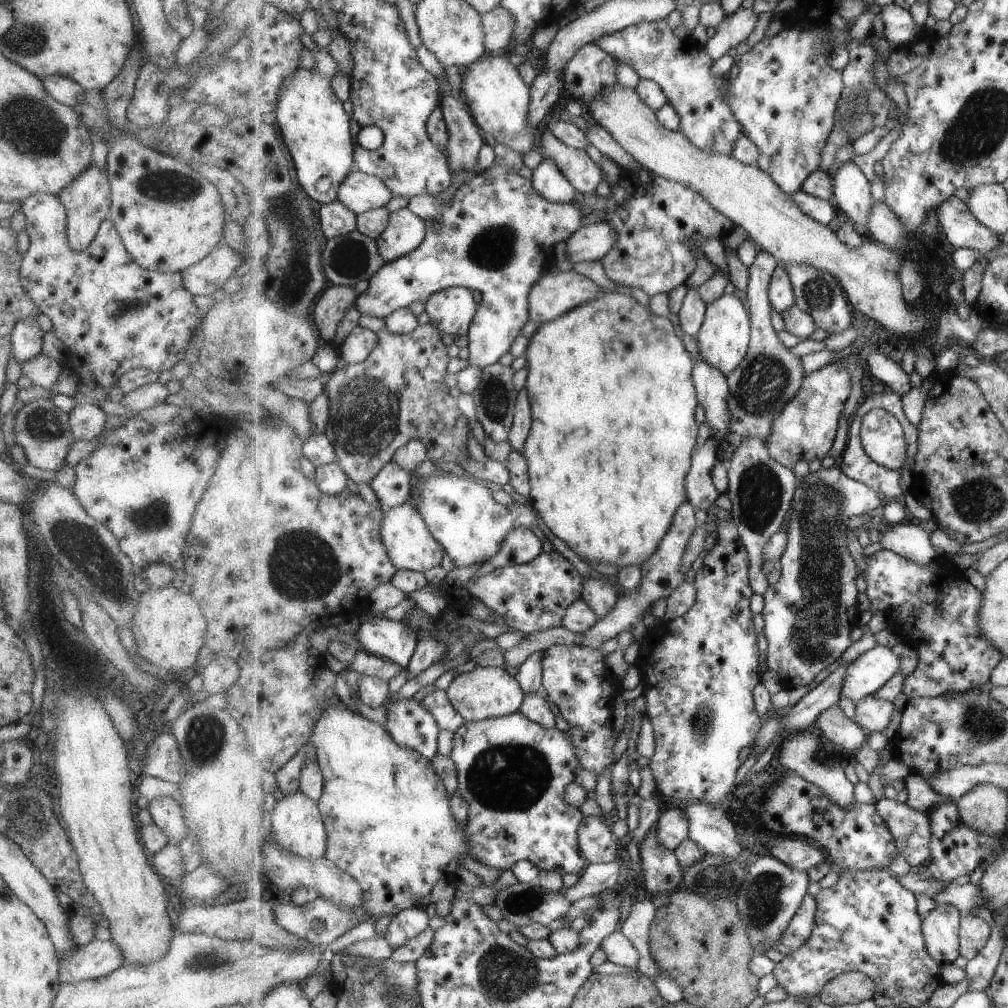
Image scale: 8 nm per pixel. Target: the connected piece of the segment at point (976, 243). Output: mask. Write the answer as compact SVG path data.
M957 195L944 200L936 209L942 224L942 232L956 249L971 247L987 252L1001 244L995 231L980 223L972 215L968 204Z

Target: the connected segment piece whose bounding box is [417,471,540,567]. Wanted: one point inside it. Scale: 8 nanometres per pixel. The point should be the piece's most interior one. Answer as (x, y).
(465, 518)

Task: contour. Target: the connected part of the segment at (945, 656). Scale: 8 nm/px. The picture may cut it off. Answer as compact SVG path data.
M880 549L866 558L867 572L863 575L867 582L867 597L870 600L869 613L883 612L887 617L887 628L894 630L898 638L917 650L919 659L916 669L904 682L902 692L908 700L919 697L936 697L945 693L964 693L983 688L991 683L993 671L1004 659L1004 654L984 637L979 624L979 611L984 604L984 594L971 582L963 578L945 578L943 590L939 586L939 558L928 565L920 565L907 557Z

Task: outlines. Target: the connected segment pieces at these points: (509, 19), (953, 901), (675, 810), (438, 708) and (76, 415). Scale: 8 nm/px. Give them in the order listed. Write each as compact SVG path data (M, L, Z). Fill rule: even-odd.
M497 7L482 15L486 32L486 50L501 53L509 48L515 26L515 17L503 7Z
M955 881L949 883L931 898L937 905L951 905L957 907L963 915L969 915L971 908L985 904L986 899L982 895L982 889L978 884L957 884Z
M679 806L667 809L662 813L657 824L659 840L674 851L678 844L690 838L690 820Z
M436 689L421 702L434 714L441 731L455 732L462 724L466 724L465 718L457 712L446 690Z
M77 404L67 413L67 416L75 441L90 441L104 430L106 414L97 405Z

